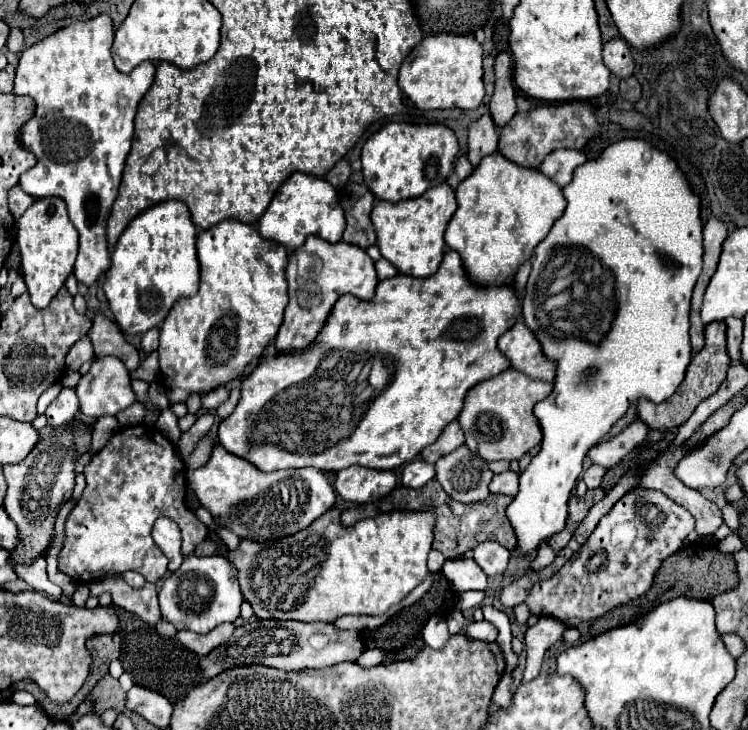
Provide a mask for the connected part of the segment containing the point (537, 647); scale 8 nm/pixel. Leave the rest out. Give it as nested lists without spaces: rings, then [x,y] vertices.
[[[541,617],[537,621],[537,625],[529,627],[525,633],[525,651],[527,651],[527,665],[525,665],[525,673],[521,683],[529,683],[539,675],[541,669],[541,661],[545,651],[561,637],[561,633],[565,631],[565,625],[557,619],[549,619],[549,617]]]

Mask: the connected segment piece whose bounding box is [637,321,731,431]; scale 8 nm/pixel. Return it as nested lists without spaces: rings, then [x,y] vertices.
[[[723,321],[711,323],[711,325],[705,327],[705,347],[689,363],[685,379],[679,385],[679,391],[675,391],[675,395],[671,395],[671,399],[665,399],[663,403],[651,403],[647,399],[639,401],[639,407],[637,407],[639,419],[649,429],[653,429],[653,431],[669,431],[669,429],[681,427],[691,417],[691,413],[697,409],[697,405],[719,389],[719,385],[725,379],[725,371],[727,371],[727,367],[731,363],[731,359],[727,355],[727,335],[725,333],[727,331],[725,331]]]

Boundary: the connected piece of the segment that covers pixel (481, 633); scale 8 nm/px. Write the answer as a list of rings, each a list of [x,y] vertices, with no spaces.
[[[479,621],[479,623],[471,623],[465,631],[467,637],[471,639],[481,639],[481,641],[487,641],[487,643],[493,643],[497,639],[497,629],[489,623],[489,621]]]

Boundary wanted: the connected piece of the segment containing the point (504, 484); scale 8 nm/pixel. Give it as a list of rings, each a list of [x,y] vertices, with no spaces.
[[[505,471],[505,473],[493,475],[489,491],[491,493],[503,493],[503,495],[515,495],[517,493],[517,473]]]

